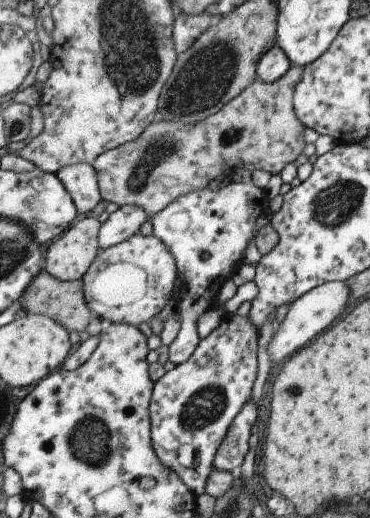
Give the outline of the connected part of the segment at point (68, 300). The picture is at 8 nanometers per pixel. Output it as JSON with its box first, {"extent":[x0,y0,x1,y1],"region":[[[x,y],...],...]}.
{"extent":[19,269,92,332],"region":[[[44,269],[37,272],[36,276],[26,285],[19,296],[21,308],[25,314],[42,315],[56,321],[67,332],[74,330],[79,332],[86,328],[92,319],[91,312],[87,309],[81,291],[81,281],[59,281],[52,278]]]}

